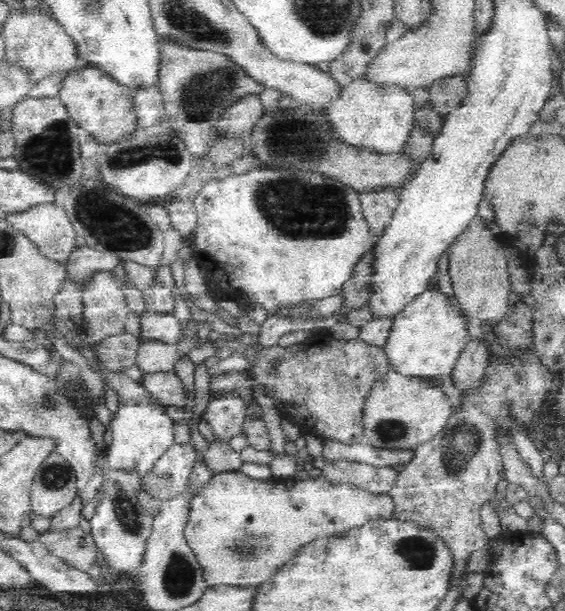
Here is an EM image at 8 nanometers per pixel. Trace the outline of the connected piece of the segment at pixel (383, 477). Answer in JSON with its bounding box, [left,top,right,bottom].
[320,458,397,493]

